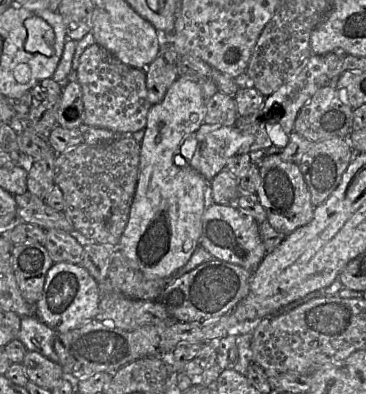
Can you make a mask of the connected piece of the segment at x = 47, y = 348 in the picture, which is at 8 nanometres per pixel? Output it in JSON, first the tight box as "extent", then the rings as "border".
{"extent":[17,317,58,362],"border":[[[21,317],[17,338],[24,344],[27,351],[35,351],[58,362],[58,356],[53,348],[56,331],[42,322],[38,317]]]}

